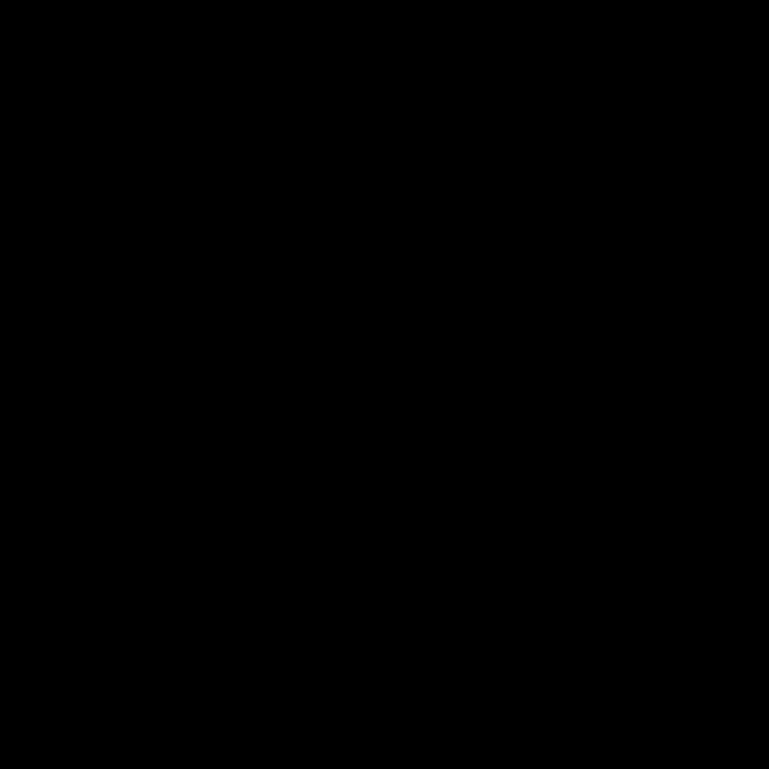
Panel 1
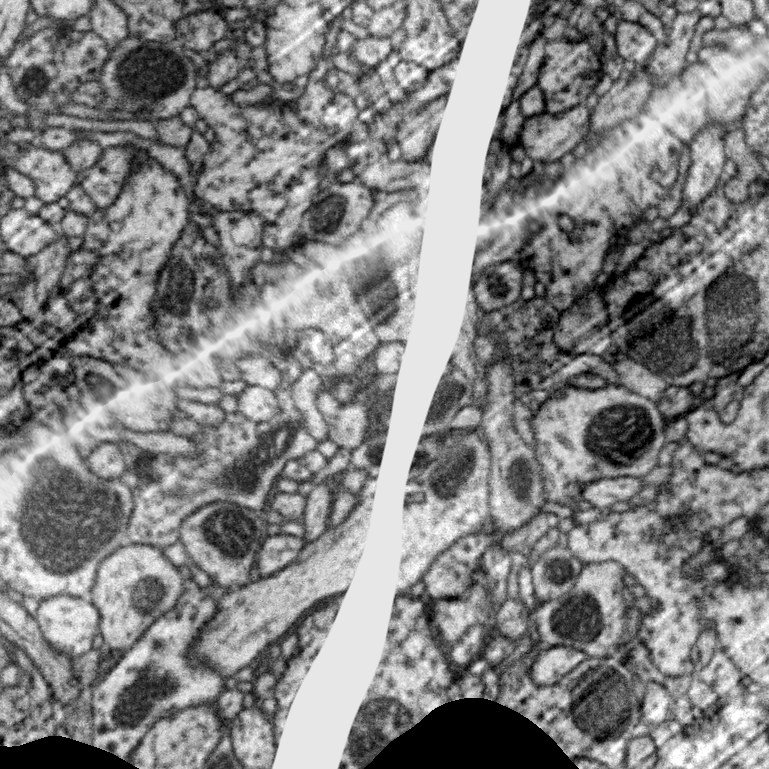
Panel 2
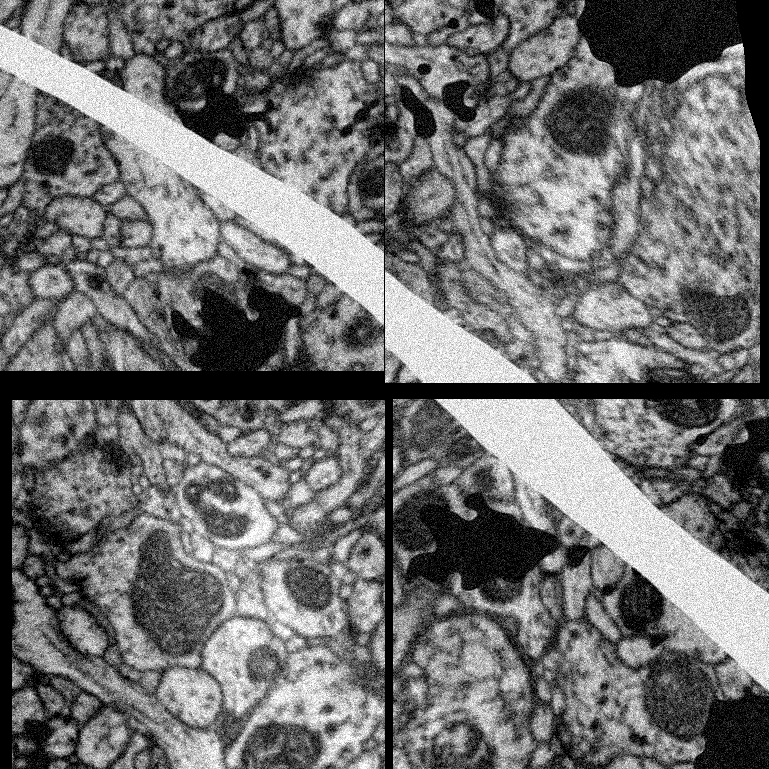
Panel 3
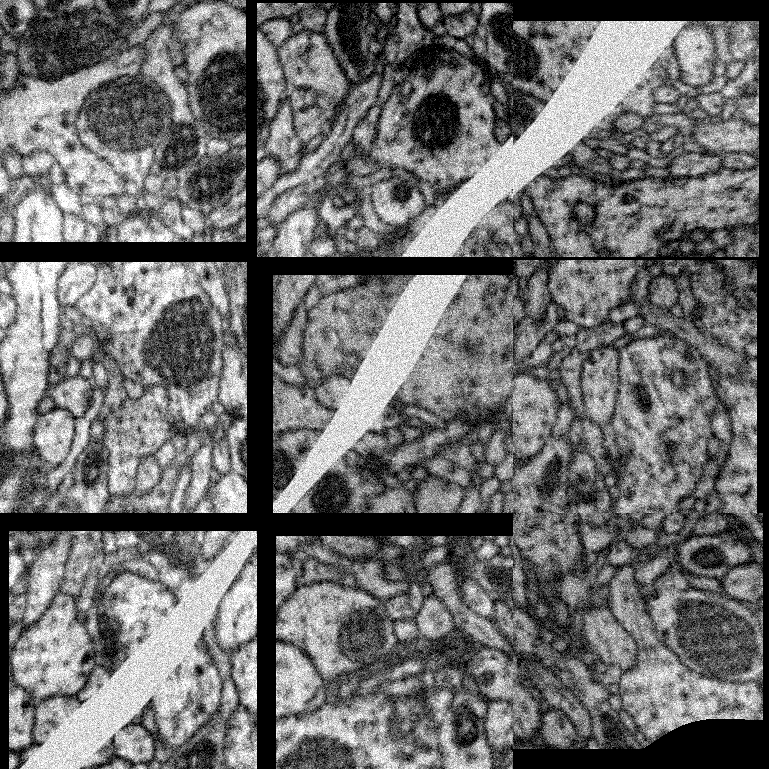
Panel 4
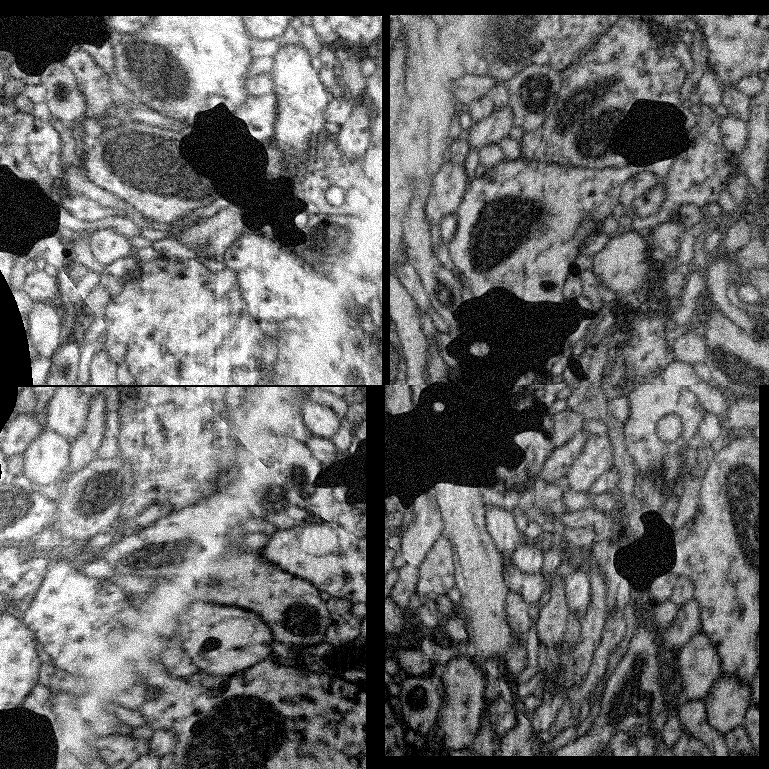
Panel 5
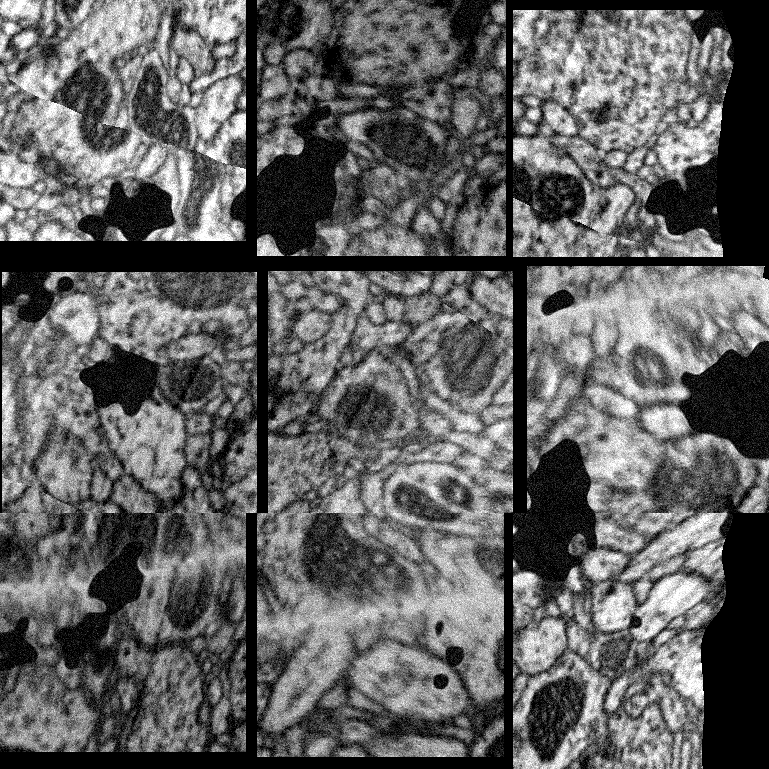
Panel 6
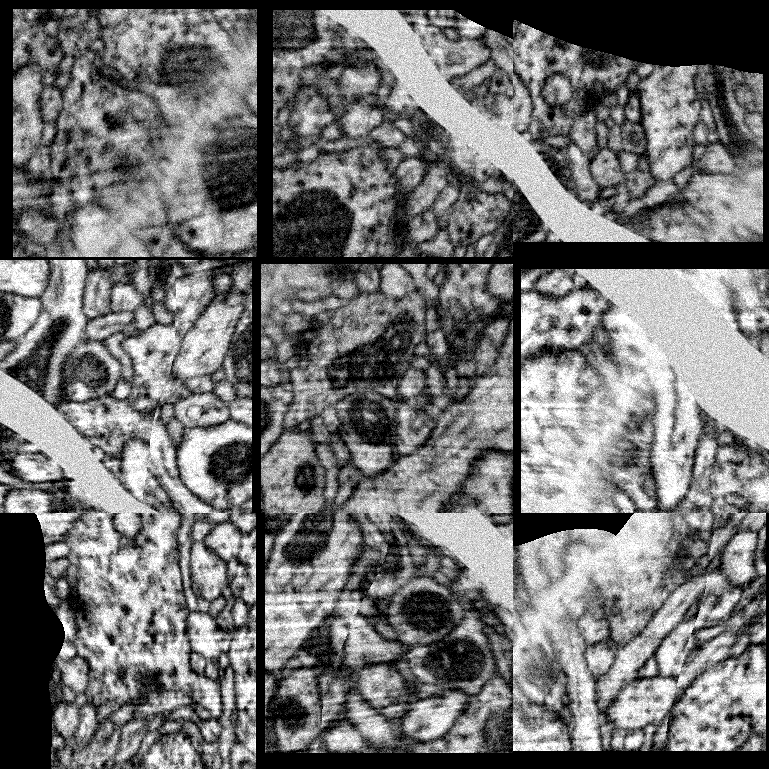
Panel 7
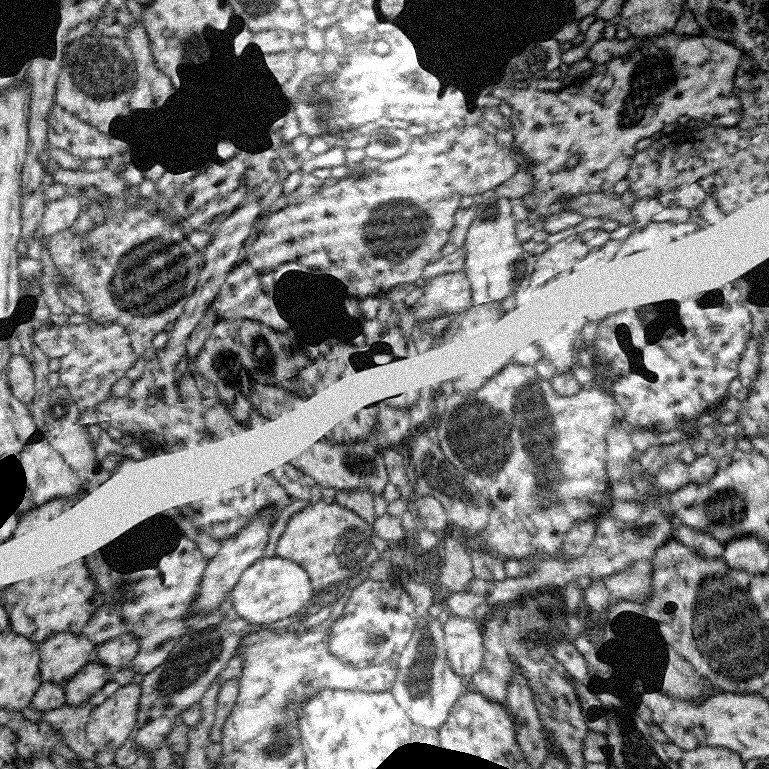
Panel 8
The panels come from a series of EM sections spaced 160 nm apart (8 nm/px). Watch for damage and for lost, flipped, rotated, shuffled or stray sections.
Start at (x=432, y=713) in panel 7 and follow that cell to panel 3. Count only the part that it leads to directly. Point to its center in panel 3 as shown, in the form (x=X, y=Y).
(x=636, y=652)

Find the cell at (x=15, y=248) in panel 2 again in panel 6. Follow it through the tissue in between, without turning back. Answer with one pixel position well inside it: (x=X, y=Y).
(x=312, y=327)

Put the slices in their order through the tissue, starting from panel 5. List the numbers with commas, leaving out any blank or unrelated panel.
5, 4, 8, 6, 3, 2, 7

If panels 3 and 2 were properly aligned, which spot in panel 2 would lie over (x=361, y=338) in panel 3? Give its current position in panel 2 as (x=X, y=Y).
(x=329, y=314)

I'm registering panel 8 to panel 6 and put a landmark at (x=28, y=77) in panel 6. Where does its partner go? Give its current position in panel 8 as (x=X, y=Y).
(x=343, y=199)

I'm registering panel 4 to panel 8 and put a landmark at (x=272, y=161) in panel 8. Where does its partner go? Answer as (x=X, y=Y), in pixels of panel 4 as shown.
(x=293, y=235)

